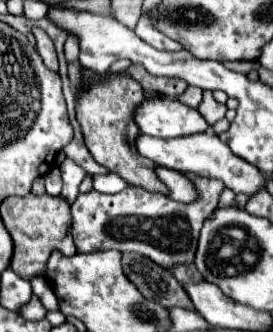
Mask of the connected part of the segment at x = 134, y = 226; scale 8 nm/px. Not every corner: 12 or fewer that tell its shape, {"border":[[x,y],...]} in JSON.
{"border":[[224,184],[194,204],[134,186],[72,204],[78,252],[138,252],[190,264]]}

